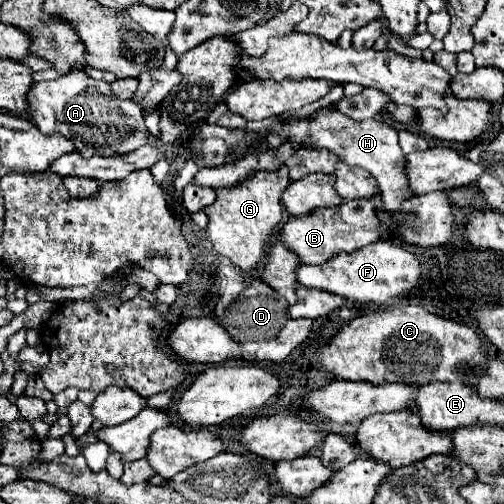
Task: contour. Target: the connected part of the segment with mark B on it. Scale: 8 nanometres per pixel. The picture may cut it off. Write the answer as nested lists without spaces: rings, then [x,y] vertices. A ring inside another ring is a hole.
[[[369,198],[343,200],[343,210],[339,204],[333,208],[317,208],[305,216],[289,218],[281,226],[279,236],[281,236],[281,242],[293,254],[297,254],[303,264],[323,264],[325,260],[329,260],[339,252],[353,252],[381,238],[381,226],[375,210],[377,210],[377,204],[371,202]]]

